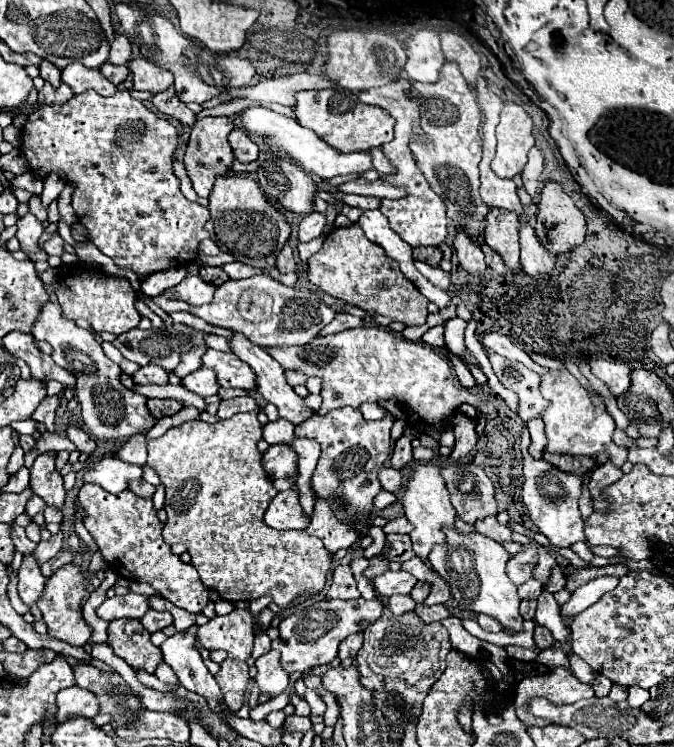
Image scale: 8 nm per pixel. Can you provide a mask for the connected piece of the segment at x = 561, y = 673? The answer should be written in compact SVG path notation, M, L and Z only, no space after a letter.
M561 666L551 668L549 674L523 678L517 684L515 698L513 698L517 718L527 724L551 724L547 720L539 720L535 716L529 716L529 712L523 708L525 702L535 696L545 696L547 700L551 700L555 704L571 704L577 700L593 697L593 689L589 684L579 682L571 670L561 668Z

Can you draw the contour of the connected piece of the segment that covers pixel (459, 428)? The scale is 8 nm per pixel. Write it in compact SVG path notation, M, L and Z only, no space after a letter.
M455 412L455 416L451 418L451 422L455 422L455 428L453 428L453 432L455 432L455 446L453 446L453 450L451 450L451 454L449 454L449 462L459 462L459 460L463 460L473 448L475 448L475 444L477 444L477 434L475 434L475 422L473 420L469 420L467 416L463 416L463 414L459 414L459 412Z

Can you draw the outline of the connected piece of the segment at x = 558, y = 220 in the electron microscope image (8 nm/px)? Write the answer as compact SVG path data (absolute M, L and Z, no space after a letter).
M547 182L535 222L535 234L543 248L559 256L585 240L585 216L555 182Z

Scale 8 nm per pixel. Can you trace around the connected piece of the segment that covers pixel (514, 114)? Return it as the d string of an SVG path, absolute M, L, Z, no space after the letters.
M505 102L497 124L497 154L491 168L501 178L521 174L527 164L527 152L535 146L533 122L515 102Z

